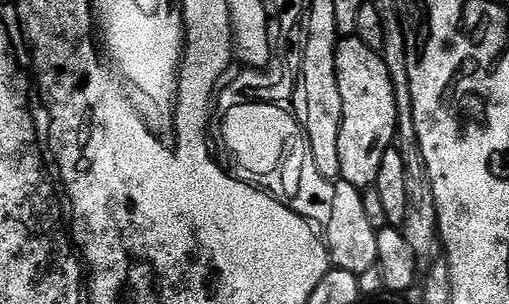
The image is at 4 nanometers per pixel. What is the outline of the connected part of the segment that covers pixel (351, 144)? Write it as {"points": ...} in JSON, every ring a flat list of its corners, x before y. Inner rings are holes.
{"points":[[356,35,341,37,337,43,335,71,341,100,341,130,339,131,340,180,351,183,362,191,376,186,379,163,383,155,394,148,397,136,395,91,391,75,380,52]]}

